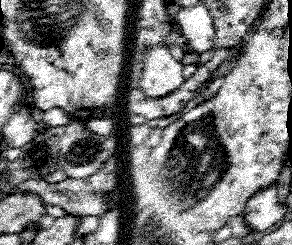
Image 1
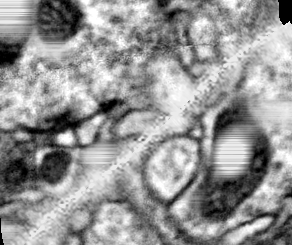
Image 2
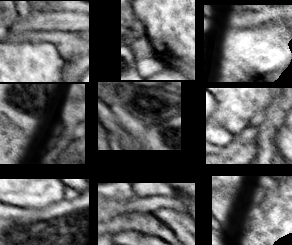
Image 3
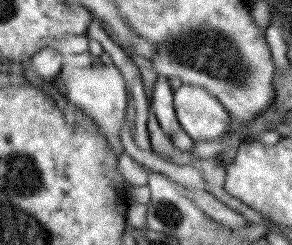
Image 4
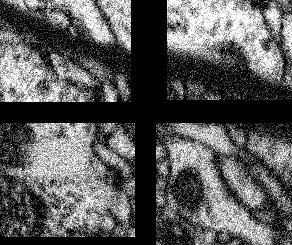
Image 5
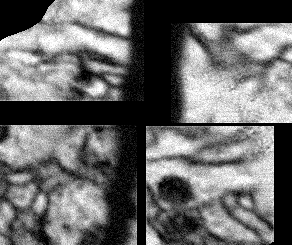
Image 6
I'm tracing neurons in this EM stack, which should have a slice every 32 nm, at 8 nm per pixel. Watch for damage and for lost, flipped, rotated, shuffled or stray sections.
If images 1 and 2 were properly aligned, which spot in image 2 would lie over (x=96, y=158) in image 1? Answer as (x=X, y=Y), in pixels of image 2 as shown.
(x=66, y=171)

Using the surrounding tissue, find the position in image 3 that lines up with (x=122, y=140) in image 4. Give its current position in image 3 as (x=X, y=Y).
(x=182, y=203)

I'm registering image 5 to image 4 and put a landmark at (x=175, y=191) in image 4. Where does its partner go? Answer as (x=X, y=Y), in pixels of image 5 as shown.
(x=197, y=153)

